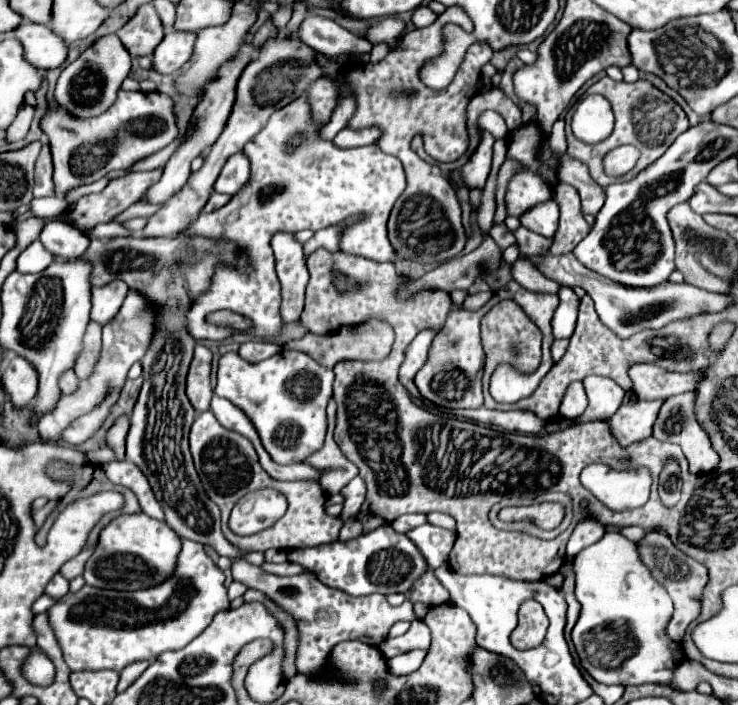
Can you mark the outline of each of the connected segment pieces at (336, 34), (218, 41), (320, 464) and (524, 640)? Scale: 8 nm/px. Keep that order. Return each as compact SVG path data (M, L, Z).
M310 12L300 22L298 40L316 52L322 52L328 58L338 58L344 54L356 56L356 54L372 52L372 44L366 38L354 36L346 28L338 26L334 20L324 18L316 12Z
M236 2L234 6L234 16L230 16L230 20L222 26L222 28L204 28L202 32L198 32L198 40L196 40L196 50L194 56L190 60L190 64L186 64L186 68L182 68L182 76L178 76L178 88L184 94L196 94L196 90L200 86L206 86L210 82L210 78L214 76L214 72L222 66L222 60L228 60L230 56L234 56L234 48L238 48L238 44L242 44L248 28L254 24L256 20L256 10L244 2Z
M331 398L326 409L328 428L322 450L306 460L308 464L314 464L314 468L322 468L320 486L326 494L338 494L354 476L358 476L358 468L342 454L334 440L336 409L336 402Z
M533 599L522 602L522 606L518 610L518 626L510 634L512 646L519 650L536 648L538 644L542 644L542 640L546 636L546 628L548 628L548 616L544 614L544 608Z

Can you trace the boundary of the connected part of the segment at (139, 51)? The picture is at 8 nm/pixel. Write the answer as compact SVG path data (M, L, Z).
M144 4L134 20L128 20L128 24L118 32L118 38L132 56L152 56L164 38L164 28L154 6Z

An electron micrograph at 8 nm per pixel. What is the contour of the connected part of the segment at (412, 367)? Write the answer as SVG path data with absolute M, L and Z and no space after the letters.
M422 330L422 332L414 338L414 342L410 344L410 348L406 350L406 360L404 360L404 364L400 366L400 382L402 382L402 386L404 386L414 398L420 396L420 392L418 392L416 384L414 384L414 376L416 376L416 372L426 364L428 348L430 348L430 344L432 344L432 336L434 336L434 332Z

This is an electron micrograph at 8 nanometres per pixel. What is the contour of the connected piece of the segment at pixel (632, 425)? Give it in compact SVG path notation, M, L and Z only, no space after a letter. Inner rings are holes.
M638 400L634 404L624 404L618 416L610 416L608 426L620 446L630 446L634 442L652 436L652 426L658 416L662 400Z

